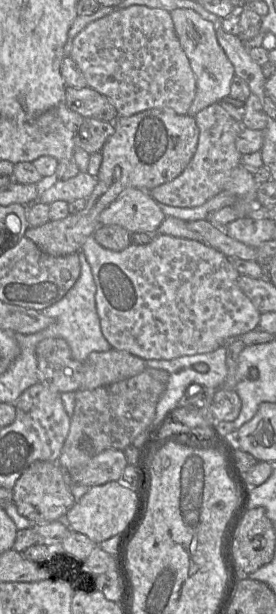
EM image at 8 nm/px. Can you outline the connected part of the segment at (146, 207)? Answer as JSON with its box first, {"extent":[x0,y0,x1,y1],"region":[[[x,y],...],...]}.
{"extent":[99,188,165,235],"region":[[[137,188],[126,189],[99,216],[100,225],[118,225],[130,233],[153,235],[165,219],[159,203]]]}

